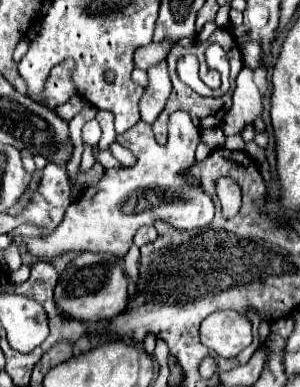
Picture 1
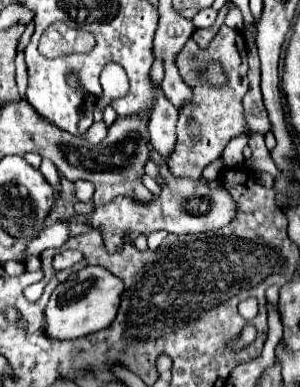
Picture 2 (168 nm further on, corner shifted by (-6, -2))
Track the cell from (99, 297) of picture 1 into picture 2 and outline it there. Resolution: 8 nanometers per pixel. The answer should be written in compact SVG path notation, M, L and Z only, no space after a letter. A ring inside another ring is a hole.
M86 266L80 272L70 274L66 282L54 288L50 302L44 310L46 336L54 340L76 340L86 334L104 330L106 326L110 326L110 322L118 312L122 290L124 284L118 282L118 278L108 270L104 270L102 266Z

